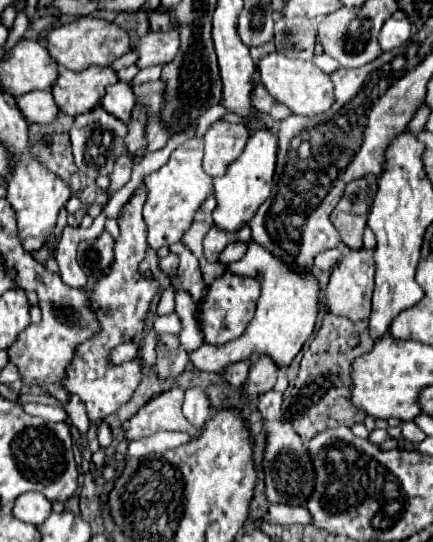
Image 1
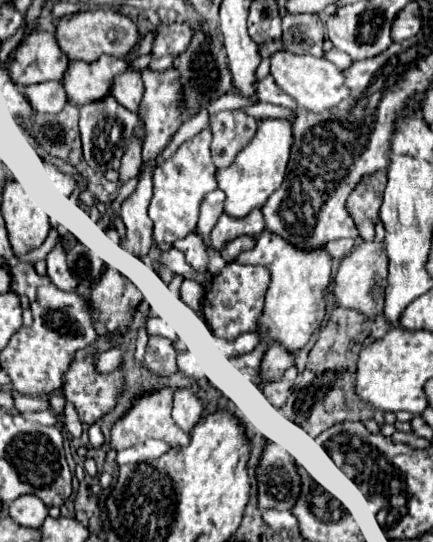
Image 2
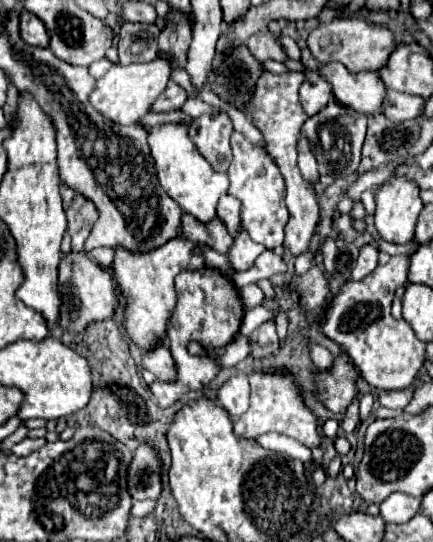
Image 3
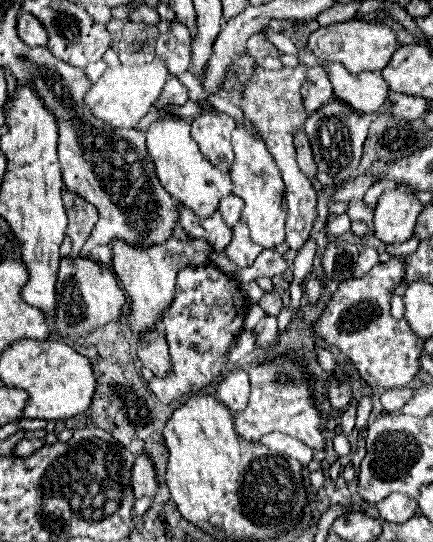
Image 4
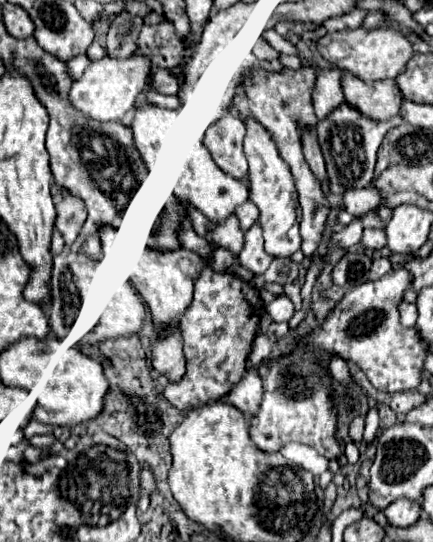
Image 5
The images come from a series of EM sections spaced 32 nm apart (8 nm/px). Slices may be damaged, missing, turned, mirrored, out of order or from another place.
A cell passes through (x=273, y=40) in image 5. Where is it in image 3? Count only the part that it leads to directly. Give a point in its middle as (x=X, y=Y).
(x=293, y=50)

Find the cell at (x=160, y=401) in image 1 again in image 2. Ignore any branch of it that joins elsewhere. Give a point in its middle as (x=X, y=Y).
(x=151, y=417)

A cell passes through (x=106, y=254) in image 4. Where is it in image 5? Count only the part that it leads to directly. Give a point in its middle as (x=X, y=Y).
(x=93, y=246)

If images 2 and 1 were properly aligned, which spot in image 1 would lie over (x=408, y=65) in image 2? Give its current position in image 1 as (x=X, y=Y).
(x=398, y=73)

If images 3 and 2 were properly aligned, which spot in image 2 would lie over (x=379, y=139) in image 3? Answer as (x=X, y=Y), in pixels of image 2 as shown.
(x=64, y=131)

